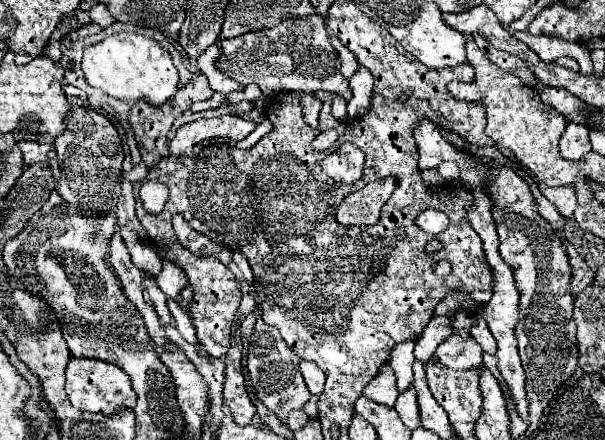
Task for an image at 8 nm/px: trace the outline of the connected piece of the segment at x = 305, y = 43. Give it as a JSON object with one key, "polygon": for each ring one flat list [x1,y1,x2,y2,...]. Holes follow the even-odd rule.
{"polygon":[[319,14,301,18,281,18,277,26,253,30,231,40,223,40,223,54,217,68,241,84,257,84,265,96,275,96,283,90,315,92,327,90,343,96,347,102,353,98,349,82,341,76,341,60,329,42,325,20],[313,20,313,22,307,22]]}

